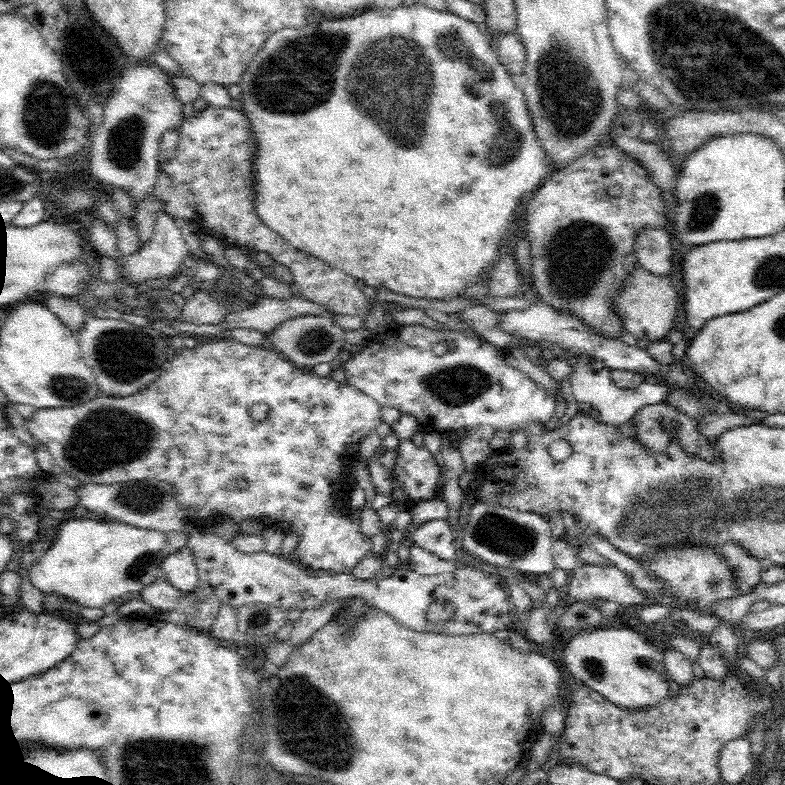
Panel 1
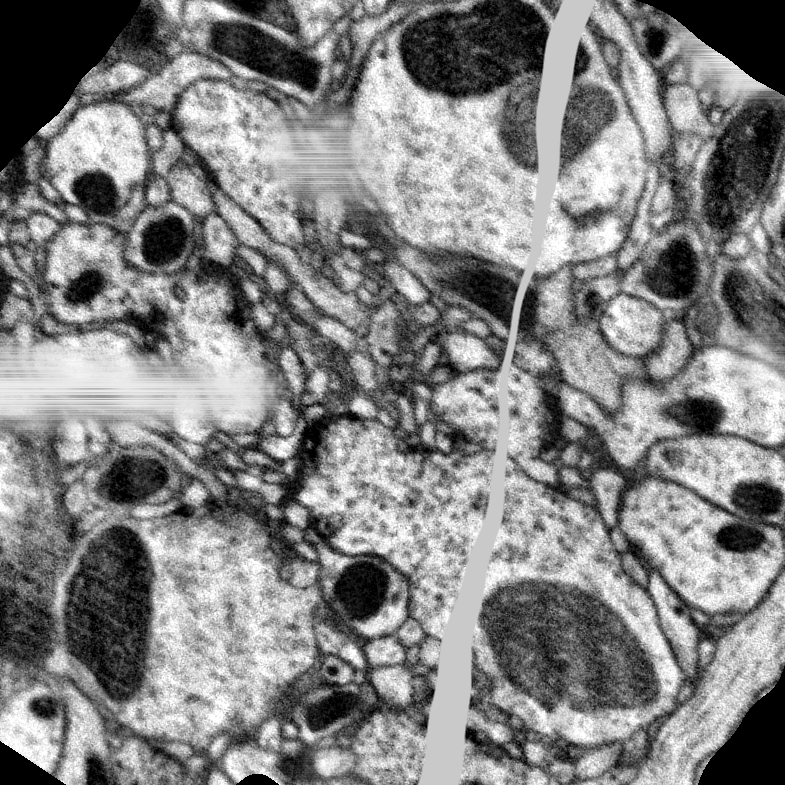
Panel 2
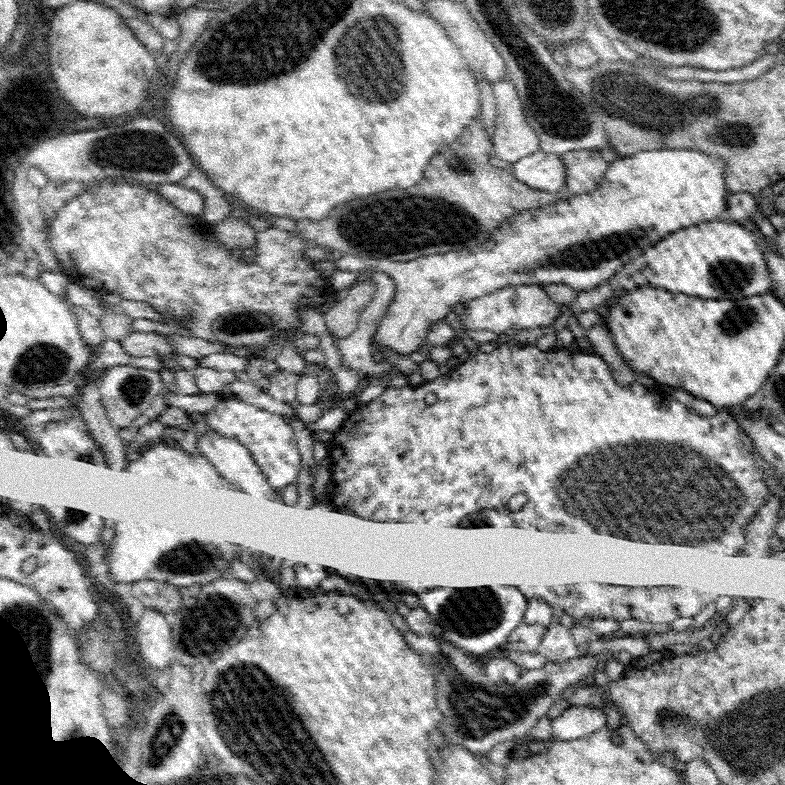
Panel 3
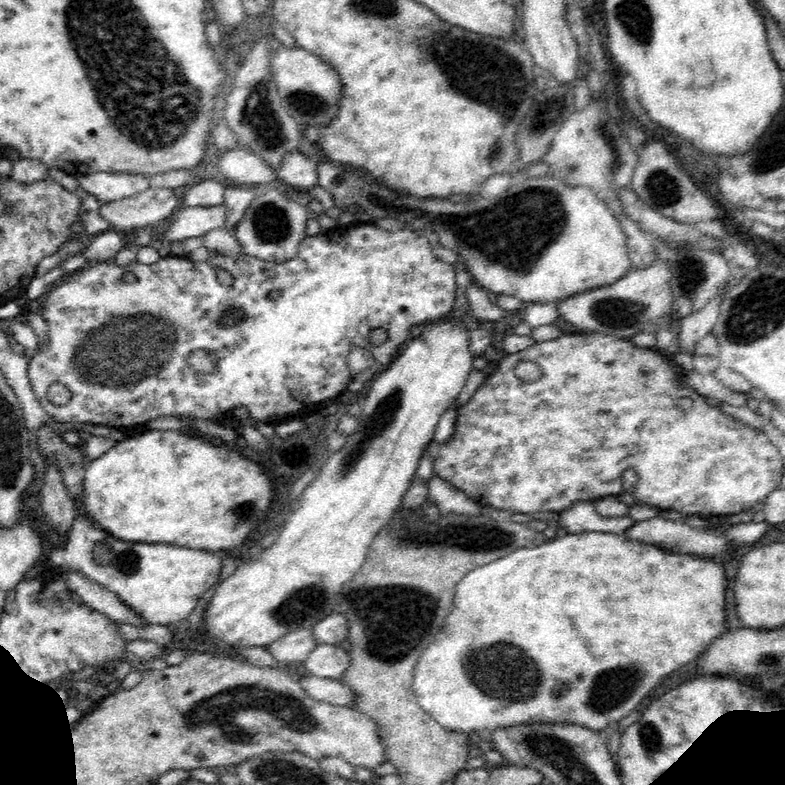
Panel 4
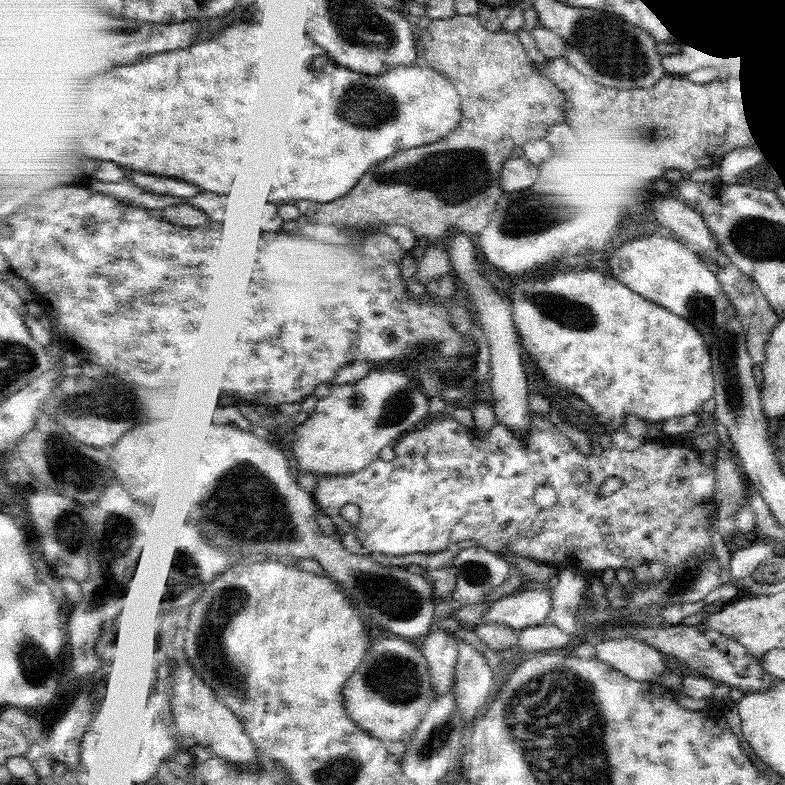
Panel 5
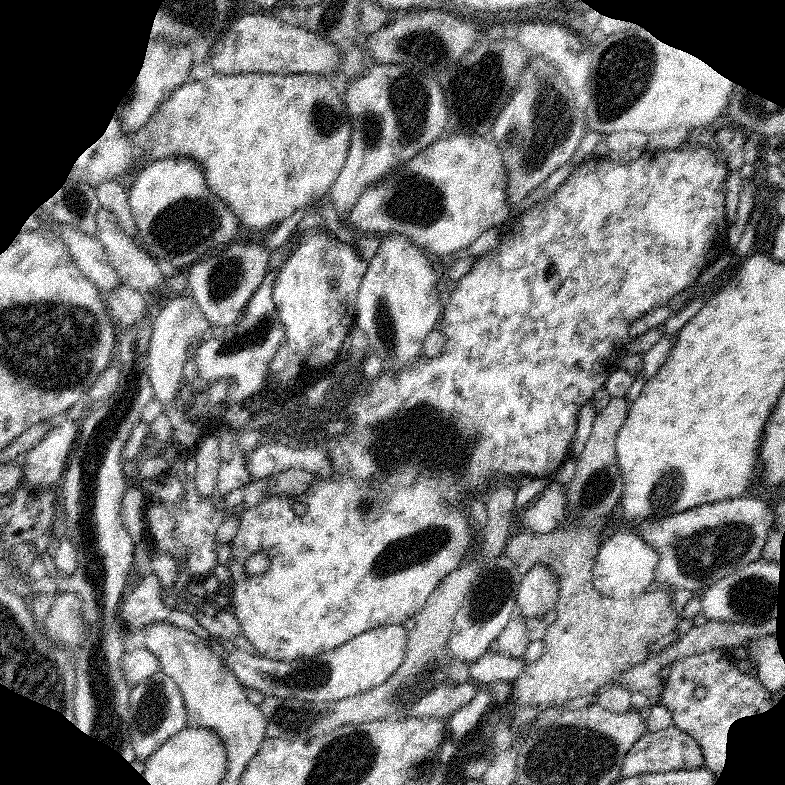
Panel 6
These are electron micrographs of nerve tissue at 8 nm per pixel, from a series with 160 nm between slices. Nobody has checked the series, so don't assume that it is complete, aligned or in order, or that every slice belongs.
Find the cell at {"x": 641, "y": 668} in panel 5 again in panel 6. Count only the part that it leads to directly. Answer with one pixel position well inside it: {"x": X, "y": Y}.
{"x": 43, "y": 465}

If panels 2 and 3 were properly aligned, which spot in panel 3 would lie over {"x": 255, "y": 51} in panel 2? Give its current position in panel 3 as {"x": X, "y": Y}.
{"x": 99, "y": 165}

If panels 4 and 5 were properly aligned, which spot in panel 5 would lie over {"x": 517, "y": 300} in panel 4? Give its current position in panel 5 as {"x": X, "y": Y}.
{"x": 267, "y": 454}

